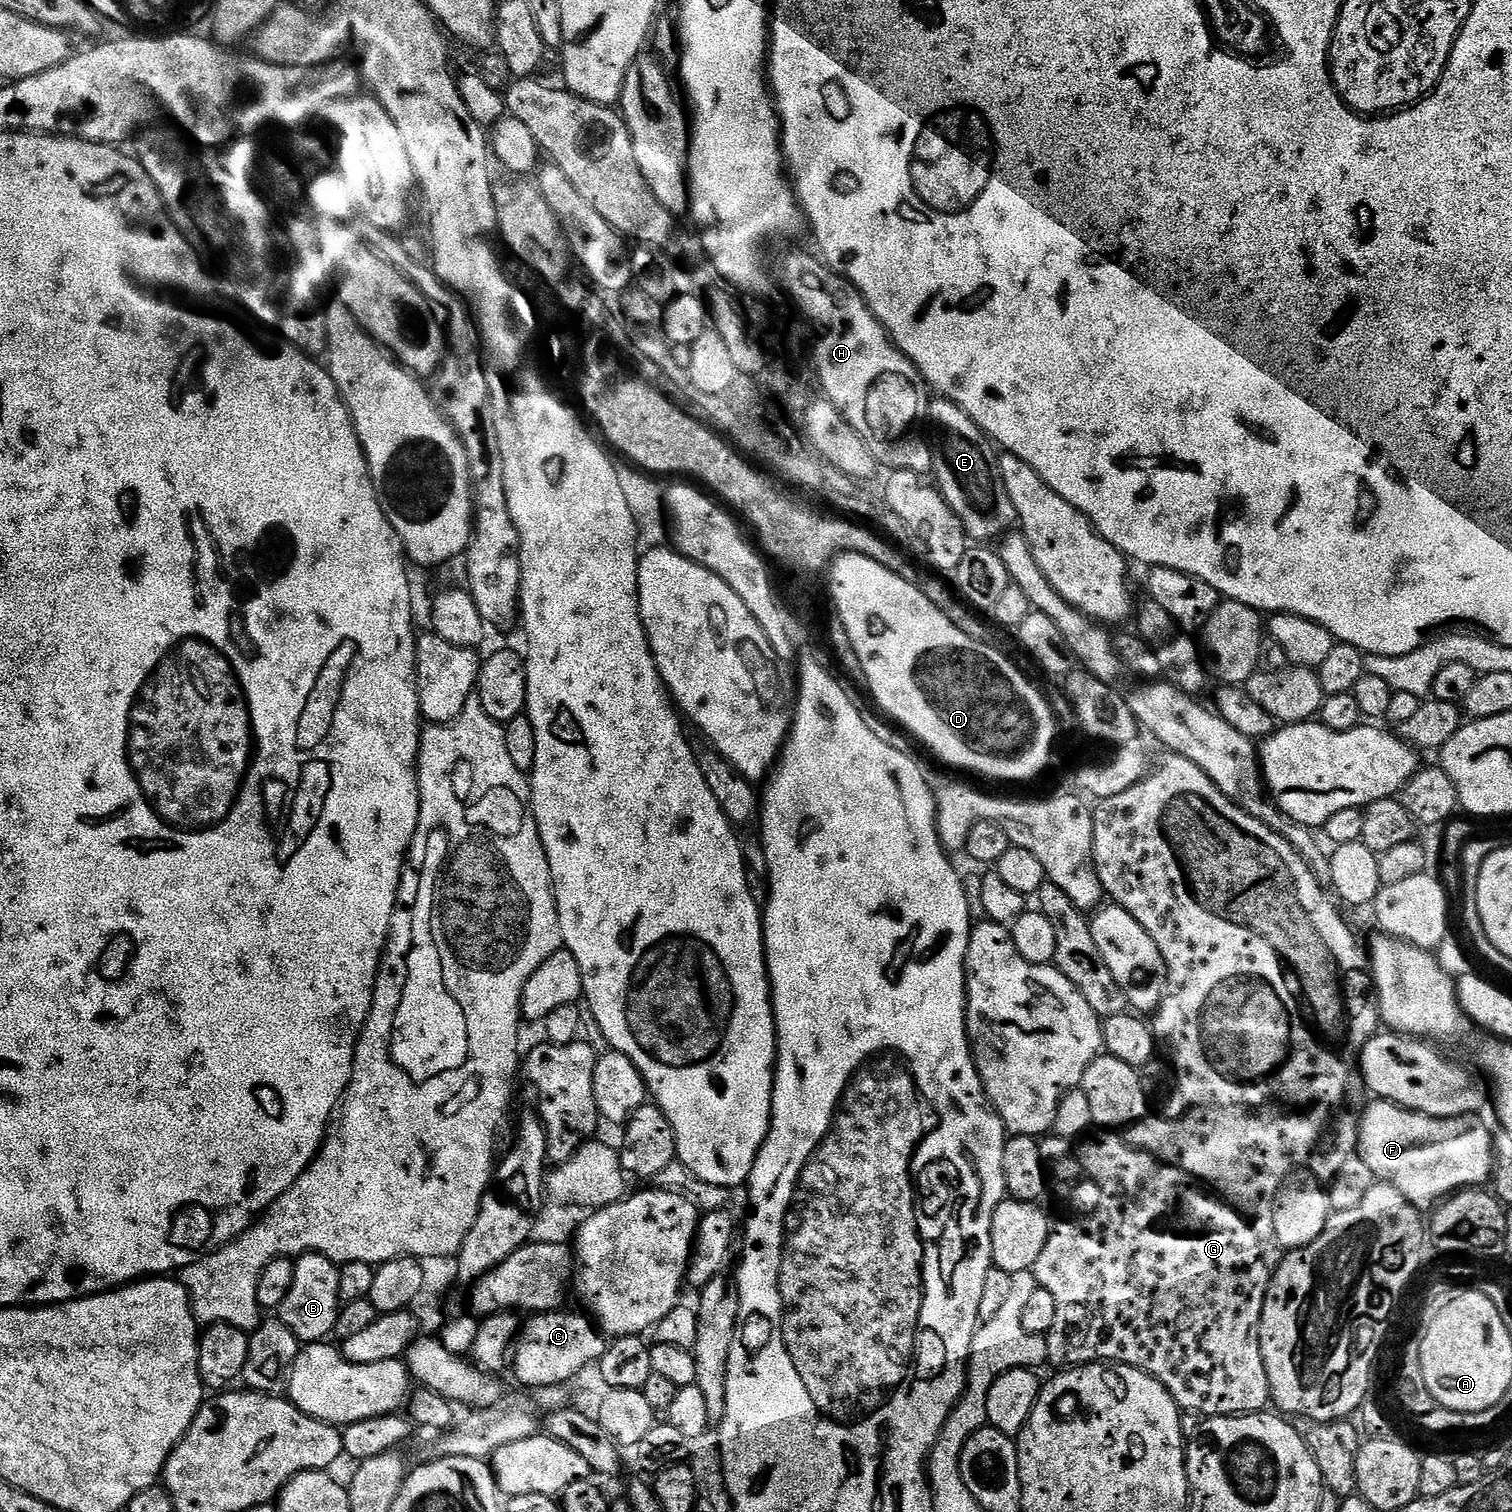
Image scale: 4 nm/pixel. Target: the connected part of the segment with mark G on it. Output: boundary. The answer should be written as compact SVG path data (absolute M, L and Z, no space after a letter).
M1096 1130L1085 1135L1078 1144L1080 1167L1087 1179L1098 1182L1102 1186L1106 1200L1107 1211L1117 1212L1124 1220L1104 1220L1100 1218L1084 1218L1080 1224L1056 1224L1048 1235L1045 1249L1038 1258L1034 1269L1035 1283L1039 1287L1050 1290L1054 1302L1058 1302L1058 1322L1054 1322L1054 1330L1048 1333L1048 1360L1051 1363L1079 1368L1082 1364L1125 1364L1131 1368L1150 1374L1174 1398L1181 1413L1195 1414L1200 1418L1213 1416L1251 1416L1254 1412L1265 1411L1269 1407L1272 1395L1270 1382L1266 1374L1266 1366L1262 1358L1260 1345L1260 1323L1262 1310L1268 1293L1270 1279L1270 1264L1264 1261L1260 1253L1260 1240L1251 1228L1249 1221L1241 1216L1230 1204L1215 1195L1209 1194L1203 1187L1197 1186L1192 1177L1187 1176L1180 1168L1164 1164L1156 1160L1149 1152L1139 1152L1124 1141L1123 1135L1116 1130Z

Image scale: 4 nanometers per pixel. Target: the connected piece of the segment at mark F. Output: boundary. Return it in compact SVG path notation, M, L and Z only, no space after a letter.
M1378 1099L1363 1109L1358 1156L1374 1170L1377 1181L1392 1184L1421 1210L1435 1209L1454 1192L1487 1185L1496 1167L1494 1132L1480 1118L1434 1118Z

